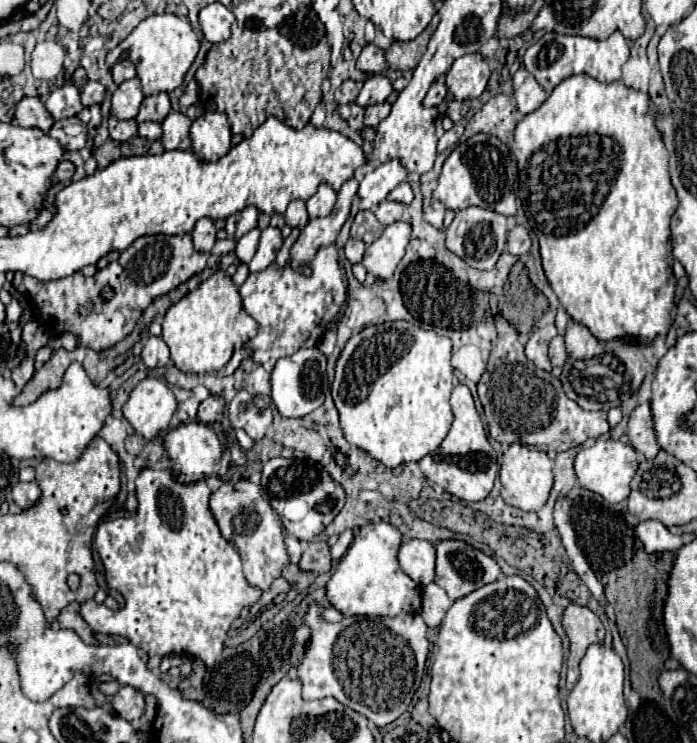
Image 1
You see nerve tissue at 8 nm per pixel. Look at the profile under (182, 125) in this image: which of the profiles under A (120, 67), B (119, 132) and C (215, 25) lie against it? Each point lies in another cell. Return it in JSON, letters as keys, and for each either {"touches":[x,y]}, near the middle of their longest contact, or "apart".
{"A":"apart","B":"apart","C":"apart"}

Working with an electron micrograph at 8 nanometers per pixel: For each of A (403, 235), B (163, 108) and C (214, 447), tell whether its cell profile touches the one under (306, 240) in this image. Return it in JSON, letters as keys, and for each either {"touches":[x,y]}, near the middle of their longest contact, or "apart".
{"A":"apart","B":"apart","C":"apart"}

